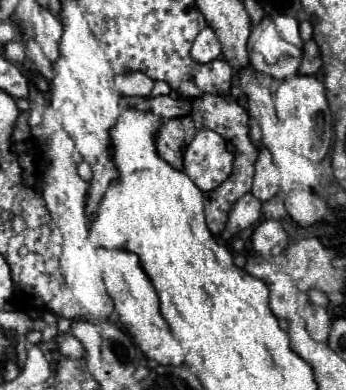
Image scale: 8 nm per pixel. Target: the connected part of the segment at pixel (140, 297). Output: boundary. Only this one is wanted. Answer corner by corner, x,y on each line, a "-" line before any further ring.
100,249
98,257
100,257
100,267
104,271
106,289
114,299
114,307
120,315
120,321
126,327
126,331
134,337
142,353
160,365
182,365
184,351
180,343
172,337
168,323
160,315
158,297
154,295
154,289
150,287
146,273
142,271
142,267
138,267
138,257
130,255
128,251
106,251
106,249

